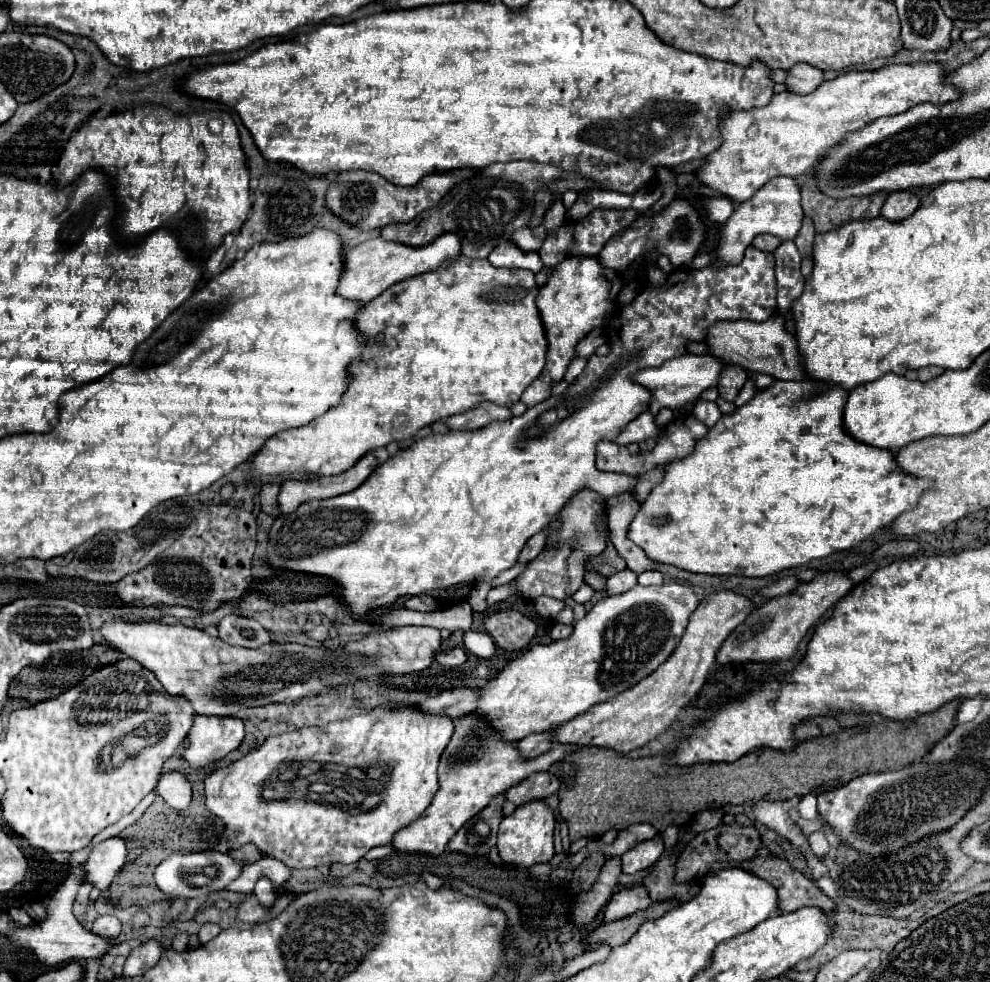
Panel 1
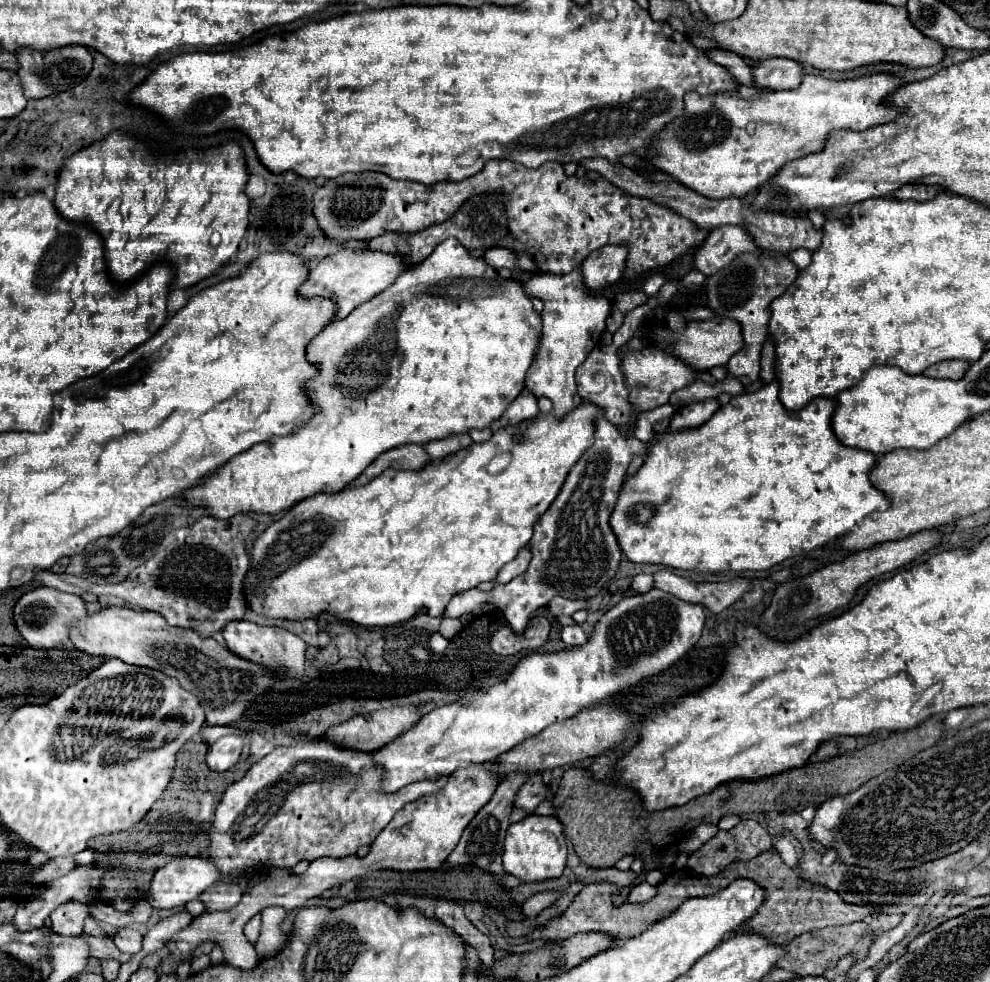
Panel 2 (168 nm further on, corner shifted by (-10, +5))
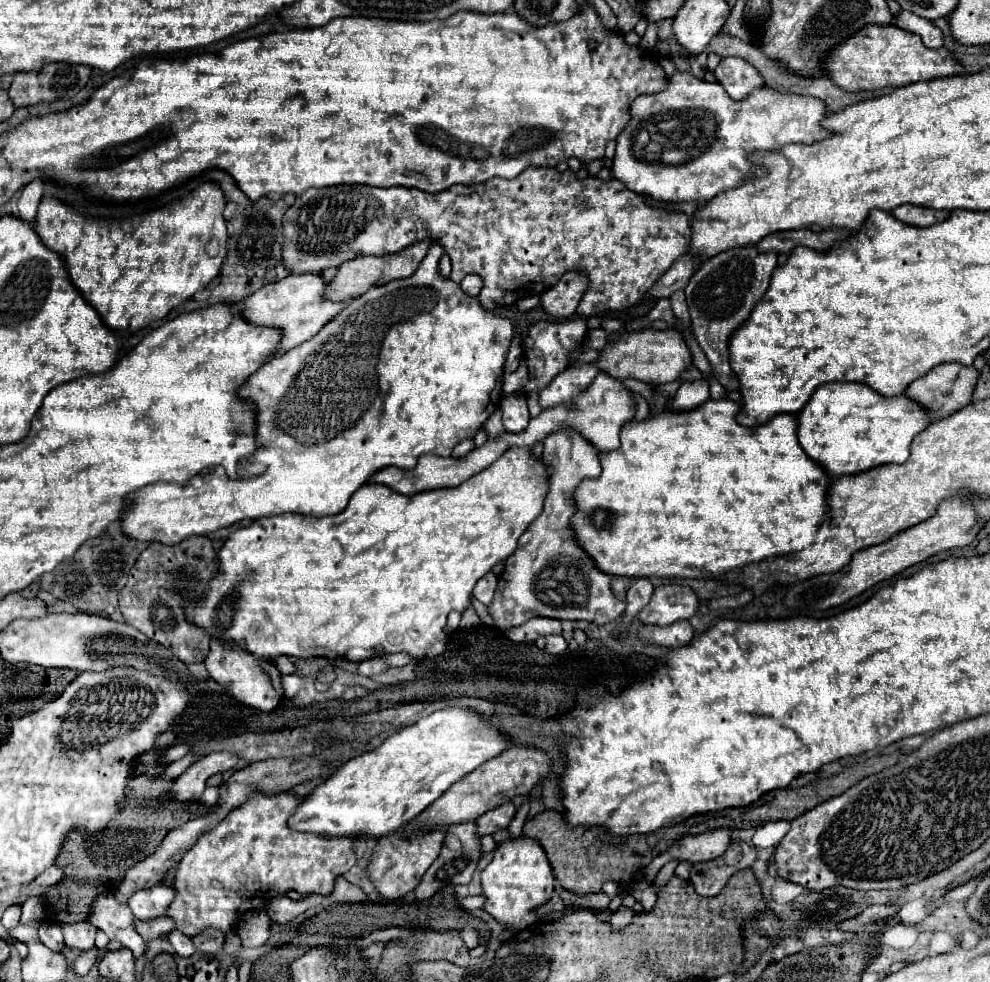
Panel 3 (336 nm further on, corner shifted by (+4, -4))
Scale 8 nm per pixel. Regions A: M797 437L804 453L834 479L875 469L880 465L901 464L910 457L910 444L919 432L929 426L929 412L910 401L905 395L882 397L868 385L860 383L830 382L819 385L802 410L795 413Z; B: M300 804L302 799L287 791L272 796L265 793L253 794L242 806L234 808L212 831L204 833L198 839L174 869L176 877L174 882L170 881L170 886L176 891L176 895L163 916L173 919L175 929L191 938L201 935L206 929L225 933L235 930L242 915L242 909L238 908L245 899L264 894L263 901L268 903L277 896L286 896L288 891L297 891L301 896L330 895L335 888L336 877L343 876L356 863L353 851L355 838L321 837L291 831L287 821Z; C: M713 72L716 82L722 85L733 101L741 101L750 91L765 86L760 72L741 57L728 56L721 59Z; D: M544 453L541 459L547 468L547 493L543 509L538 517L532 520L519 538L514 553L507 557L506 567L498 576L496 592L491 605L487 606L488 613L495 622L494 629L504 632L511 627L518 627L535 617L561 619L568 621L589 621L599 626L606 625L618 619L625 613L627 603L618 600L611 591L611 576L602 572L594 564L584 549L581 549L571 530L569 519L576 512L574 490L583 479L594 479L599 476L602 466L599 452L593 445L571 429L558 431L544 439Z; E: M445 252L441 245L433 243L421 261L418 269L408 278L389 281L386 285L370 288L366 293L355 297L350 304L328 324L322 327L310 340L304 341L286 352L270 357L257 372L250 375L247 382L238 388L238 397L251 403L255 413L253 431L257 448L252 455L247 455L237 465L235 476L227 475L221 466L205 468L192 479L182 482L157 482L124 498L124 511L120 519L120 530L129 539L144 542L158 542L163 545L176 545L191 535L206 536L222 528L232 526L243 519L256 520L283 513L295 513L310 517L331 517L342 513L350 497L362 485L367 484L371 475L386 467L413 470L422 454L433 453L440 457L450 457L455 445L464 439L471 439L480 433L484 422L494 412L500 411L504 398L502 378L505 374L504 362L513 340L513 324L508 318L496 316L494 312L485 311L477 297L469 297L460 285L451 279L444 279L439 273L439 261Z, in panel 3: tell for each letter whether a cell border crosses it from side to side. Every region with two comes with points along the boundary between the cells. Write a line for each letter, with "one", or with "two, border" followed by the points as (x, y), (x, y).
A: one
B: one
C: one
D: one
E: one

